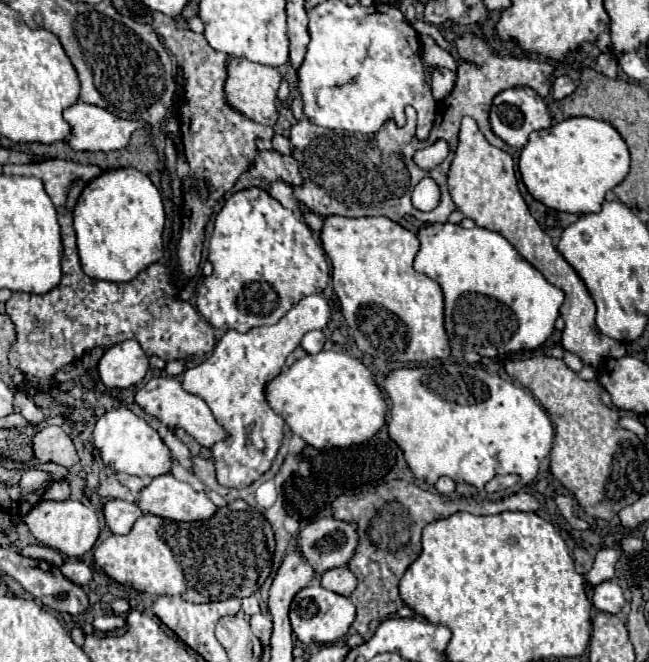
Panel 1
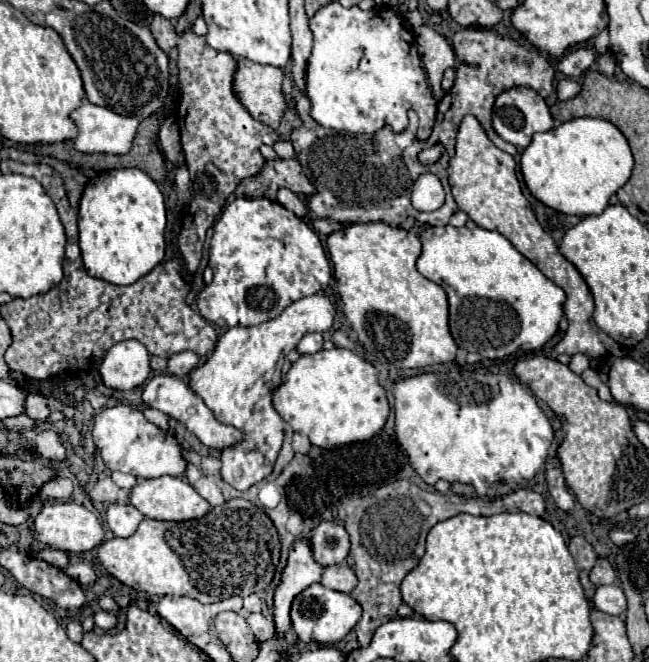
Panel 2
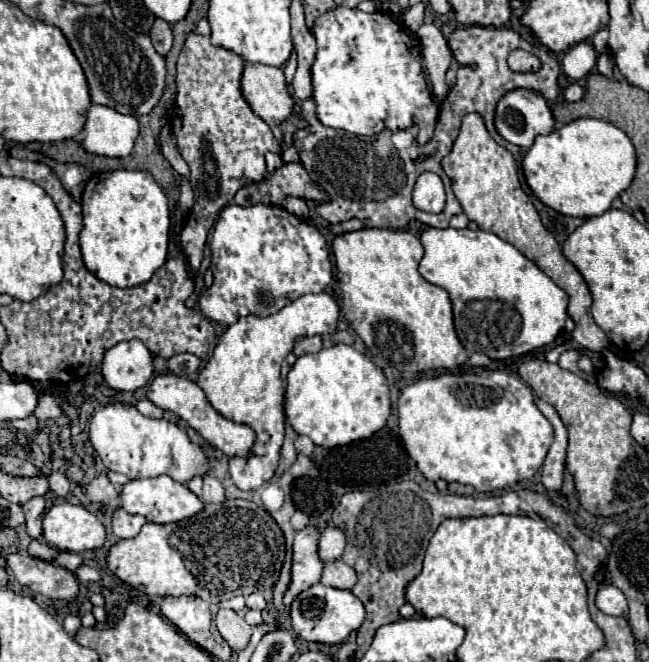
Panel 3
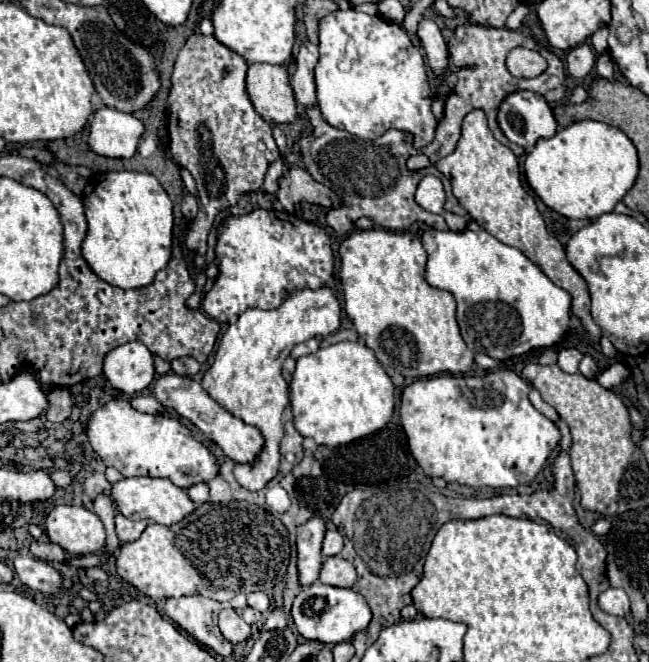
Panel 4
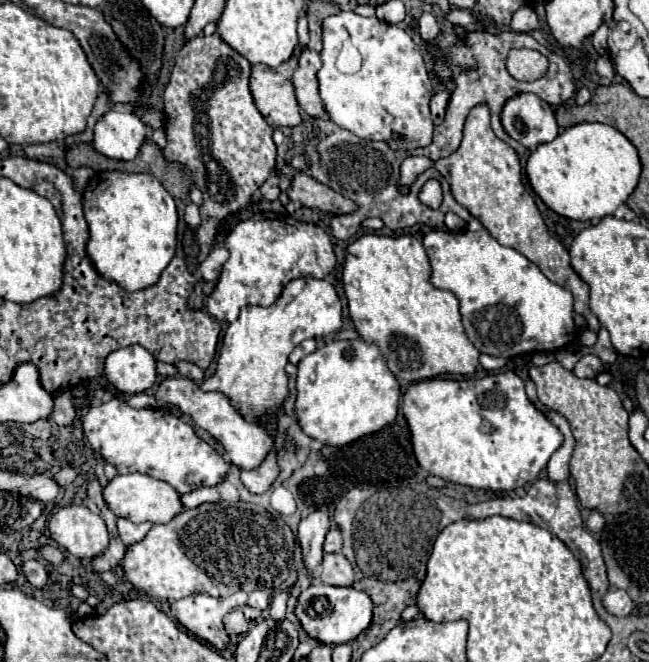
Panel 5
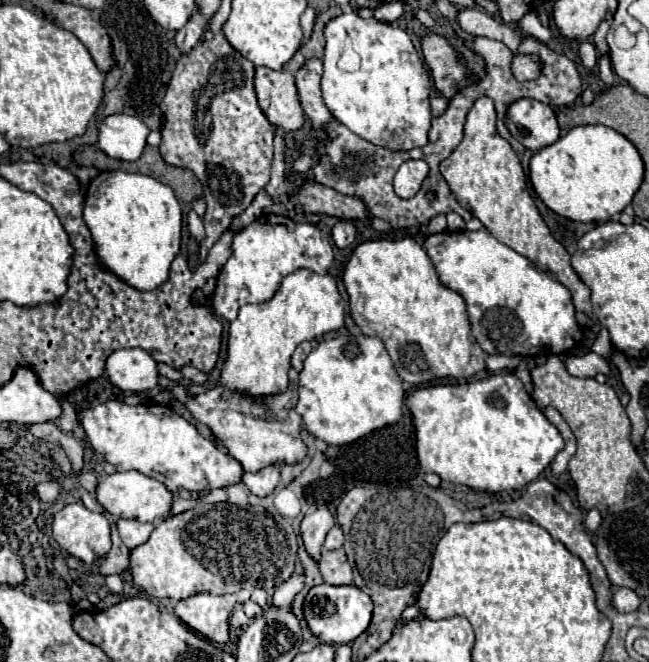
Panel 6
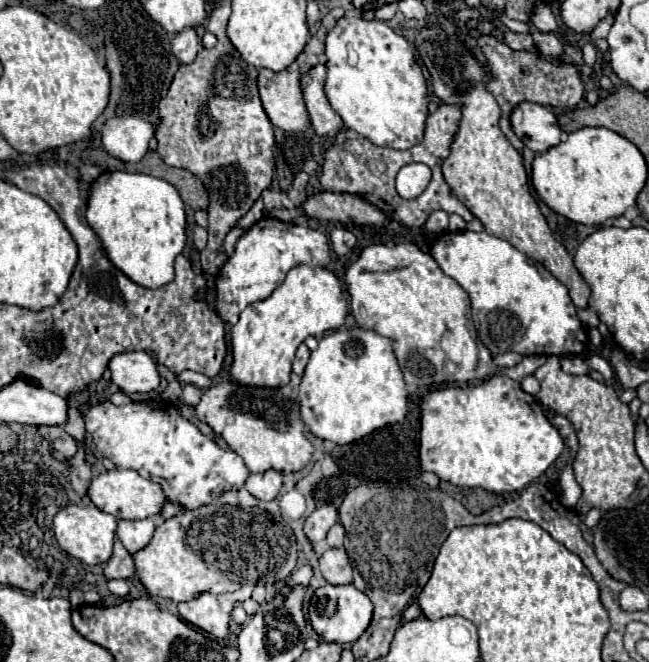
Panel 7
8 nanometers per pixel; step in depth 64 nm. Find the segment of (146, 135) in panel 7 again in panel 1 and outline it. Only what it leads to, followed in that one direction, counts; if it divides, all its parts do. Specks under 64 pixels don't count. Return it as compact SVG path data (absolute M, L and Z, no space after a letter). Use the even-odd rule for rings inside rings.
M78 100L74 106L66 108L64 110L64 120L72 126L72 134L68 138L68 144L74 148L74 150L88 150L88 152L110 152L110 150L122 150L128 146L130 142L130 136L136 128L144 128L146 132L151 132L151 125L144 121L136 120L122 120L118 116L114 116L112 112L100 108L100 106L94 106L94 104L88 104L88 102L82 102Z

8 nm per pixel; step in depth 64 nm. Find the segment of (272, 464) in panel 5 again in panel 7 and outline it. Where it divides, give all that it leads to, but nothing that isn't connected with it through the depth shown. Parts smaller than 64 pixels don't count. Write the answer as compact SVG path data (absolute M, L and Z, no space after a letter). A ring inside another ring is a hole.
M268 470L264 474L250 474L244 486L252 496L270 502L274 500L282 490L282 474L276 470Z

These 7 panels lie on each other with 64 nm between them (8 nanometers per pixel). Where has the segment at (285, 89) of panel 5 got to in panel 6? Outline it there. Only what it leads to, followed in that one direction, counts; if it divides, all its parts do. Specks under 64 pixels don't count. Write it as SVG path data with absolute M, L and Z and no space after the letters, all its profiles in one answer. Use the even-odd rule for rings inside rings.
M326 12L318 14L316 18L316 24L314 24L314 32L310 36L310 40L296 52L296 56L282 68L282 70L270 70L270 68L256 68L256 78L254 78L254 88L256 88L256 94L258 94L258 104L262 108L262 112L266 114L266 118L274 124L274 126L280 126L288 132L294 132L294 130L300 130L304 126L304 112L302 112L302 106L300 106L300 96L298 96L298 90L296 90L296 72L304 66L304 62L308 58L318 58L322 60L324 56L324 28L326 26Z

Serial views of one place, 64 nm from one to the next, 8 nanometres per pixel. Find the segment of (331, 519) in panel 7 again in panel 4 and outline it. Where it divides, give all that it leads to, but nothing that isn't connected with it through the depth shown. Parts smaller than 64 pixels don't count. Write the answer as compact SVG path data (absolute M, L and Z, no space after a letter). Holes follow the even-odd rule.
M312 516L308 522L298 526L296 546L298 546L298 570L300 584L310 586L322 566L322 540L326 532L326 522L320 516Z

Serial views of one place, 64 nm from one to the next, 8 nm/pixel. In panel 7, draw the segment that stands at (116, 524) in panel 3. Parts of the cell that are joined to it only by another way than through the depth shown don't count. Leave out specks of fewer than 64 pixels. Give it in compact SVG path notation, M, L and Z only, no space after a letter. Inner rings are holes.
M146 518L146 520L120 520L116 536L120 538L120 542L124 544L124 548L130 554L136 554L138 550L142 550L152 540L154 530L156 530L154 518Z

